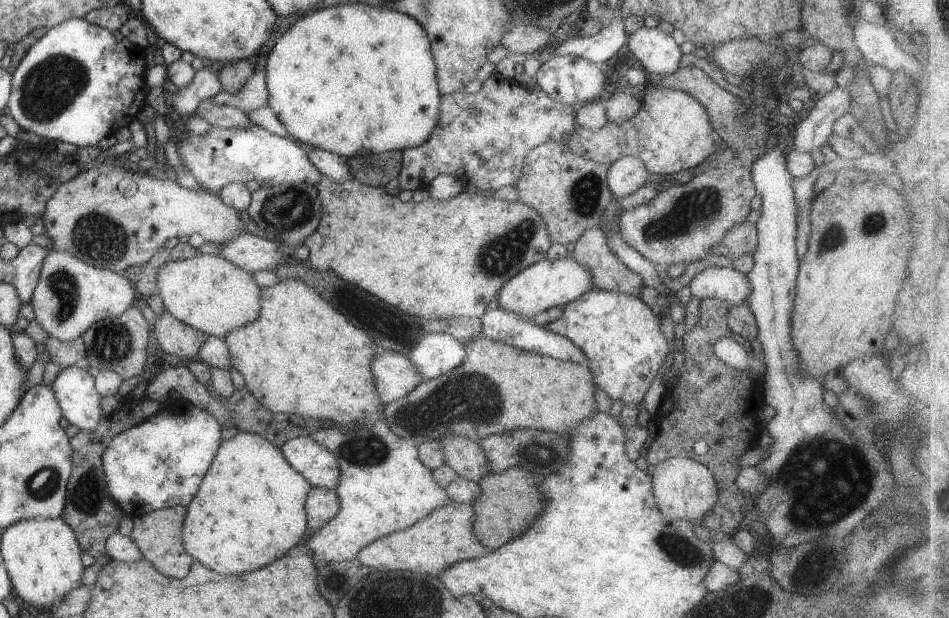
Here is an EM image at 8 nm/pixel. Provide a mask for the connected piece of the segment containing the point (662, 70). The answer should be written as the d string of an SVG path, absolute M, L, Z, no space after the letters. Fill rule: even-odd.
M642 25L628 37L629 52L654 79L670 75L679 68L682 54L671 35L666 35L656 27L649 29Z

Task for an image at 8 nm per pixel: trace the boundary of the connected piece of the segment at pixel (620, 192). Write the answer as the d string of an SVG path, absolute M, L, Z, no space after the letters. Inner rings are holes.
M627 155L614 160L608 166L606 183L613 198L622 199L645 184L648 173L640 158Z

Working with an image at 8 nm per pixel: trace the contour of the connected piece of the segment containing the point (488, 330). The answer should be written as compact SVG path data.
M501 307L483 313L479 319L481 321L481 336L513 345L515 348L520 348L527 352L534 352L543 356L551 356L551 358L561 358L562 361L587 365L586 356L583 352L580 352L578 346L575 346L569 339L536 325L532 320L523 319L514 313L504 311Z

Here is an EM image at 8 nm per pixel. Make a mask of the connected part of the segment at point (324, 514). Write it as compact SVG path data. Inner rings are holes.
M312 488L304 502L307 531L316 531L322 524L331 520L339 509L340 502L333 489Z

